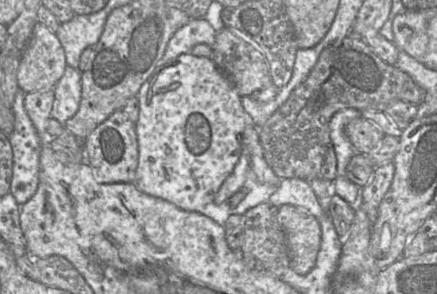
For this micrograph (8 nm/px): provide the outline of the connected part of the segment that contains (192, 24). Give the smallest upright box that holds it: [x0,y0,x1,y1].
[159,19,216,64]

